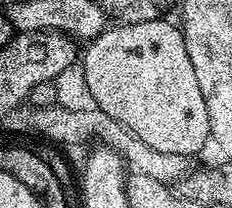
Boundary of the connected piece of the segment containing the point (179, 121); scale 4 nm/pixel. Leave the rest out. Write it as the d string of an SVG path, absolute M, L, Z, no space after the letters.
M167 20L106 26L86 51L84 48L85 87L97 109L131 129L144 144L162 153L196 157L210 142L207 104L195 79L182 28Z

